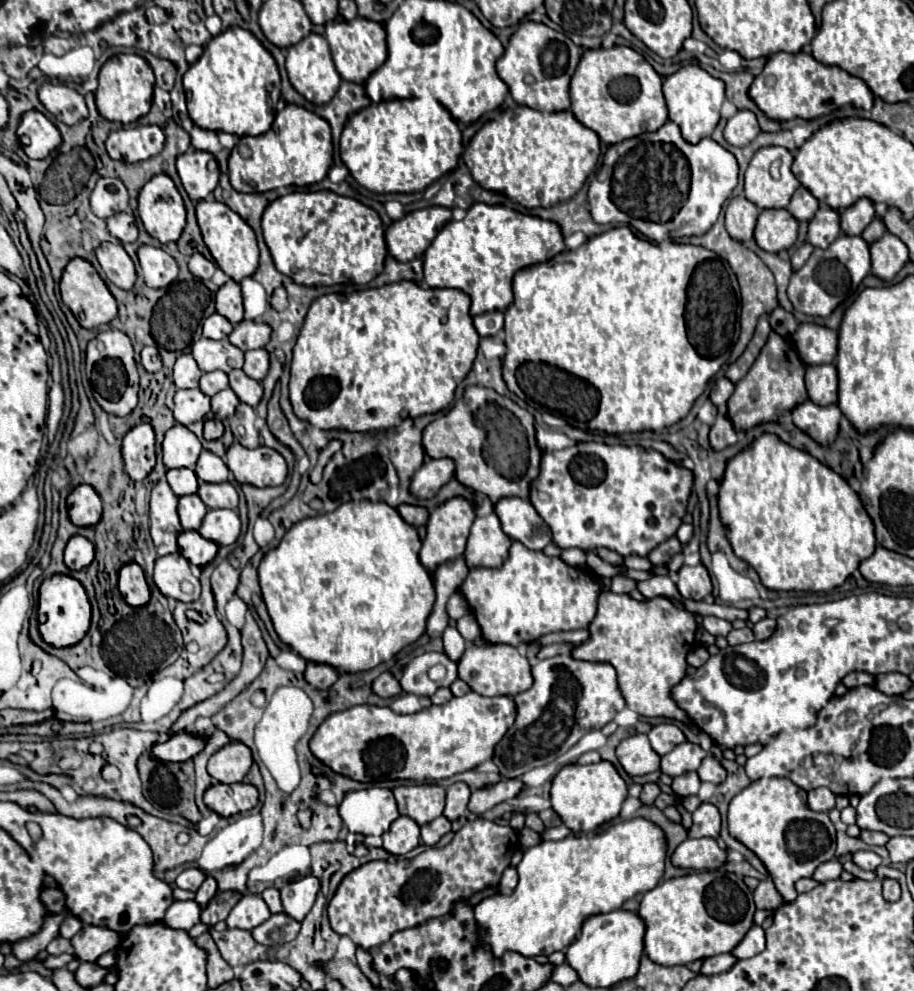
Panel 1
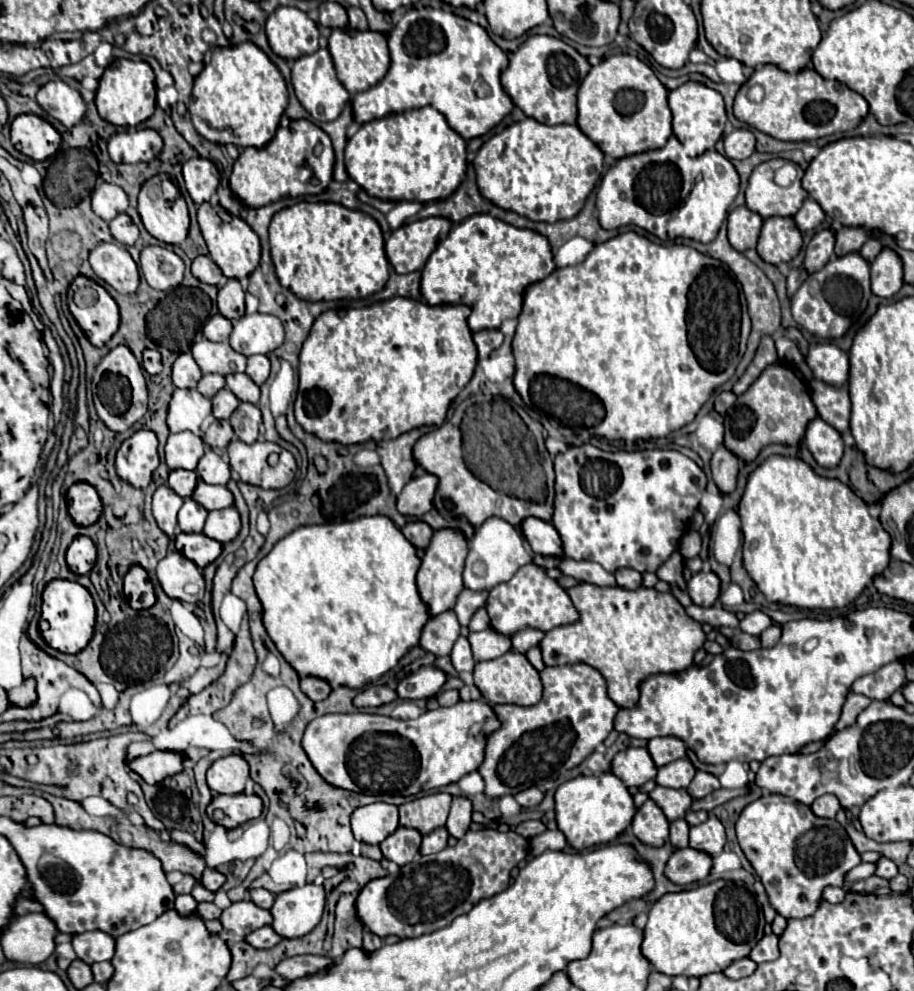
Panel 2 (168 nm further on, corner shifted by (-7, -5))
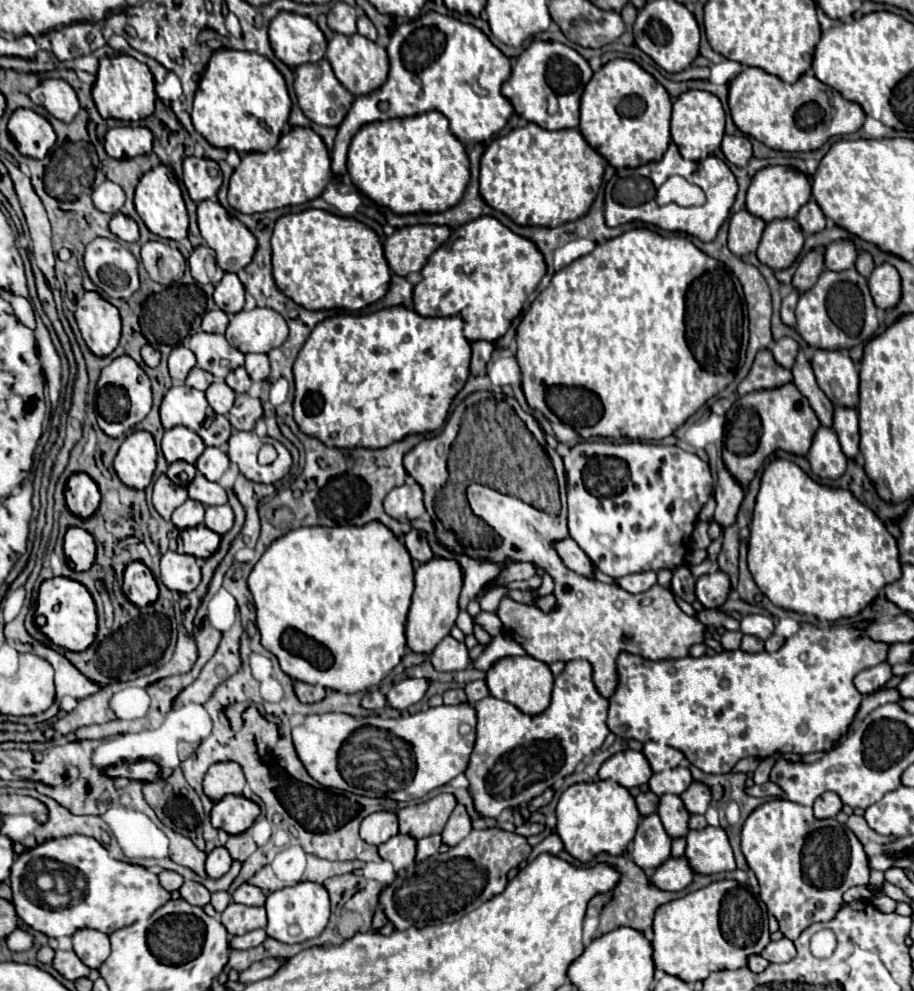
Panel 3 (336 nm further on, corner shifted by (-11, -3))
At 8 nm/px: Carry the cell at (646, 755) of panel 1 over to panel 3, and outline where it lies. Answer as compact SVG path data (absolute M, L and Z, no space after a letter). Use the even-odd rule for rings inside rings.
M633 749L615 753L599 769L599 779L617 781L625 789L645 785L651 775L653 775L653 771L651 771L645 755L639 751L633 751Z

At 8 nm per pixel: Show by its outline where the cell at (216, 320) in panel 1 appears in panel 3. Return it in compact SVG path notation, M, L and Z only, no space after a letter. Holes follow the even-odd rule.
M213 309L205 313L203 323L201 323L203 331L209 331L209 333L225 333L227 325L229 325L229 317L221 309Z

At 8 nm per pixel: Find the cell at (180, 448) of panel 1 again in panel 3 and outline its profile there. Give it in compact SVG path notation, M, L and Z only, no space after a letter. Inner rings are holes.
M183 425L167 429L161 439L161 451L167 463L173 463L173 461L195 463L197 457L203 453L203 449L205 449L203 439L195 431Z

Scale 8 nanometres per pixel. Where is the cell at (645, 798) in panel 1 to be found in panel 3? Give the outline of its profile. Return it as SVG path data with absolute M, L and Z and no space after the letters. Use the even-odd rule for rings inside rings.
M657 813L647 815L641 819L635 839L633 839L633 847L631 847L631 859L643 869L655 869L661 863L665 863L665 859L669 859L671 855L671 839L665 833L661 819Z

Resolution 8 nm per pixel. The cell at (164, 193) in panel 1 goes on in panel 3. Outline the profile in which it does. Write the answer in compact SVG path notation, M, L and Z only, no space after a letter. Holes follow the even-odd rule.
M157 165L139 179L135 187L135 209L151 233L173 241L181 241L187 237L189 219L187 219L185 201L181 195L181 187L175 179L175 173L169 171L169 167Z

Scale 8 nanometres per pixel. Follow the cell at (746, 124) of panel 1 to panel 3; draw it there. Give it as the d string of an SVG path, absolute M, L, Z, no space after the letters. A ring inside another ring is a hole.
M725 135L723 143L721 143L721 151L725 155L725 159L737 167L745 167L753 155L751 151L751 143L745 135Z

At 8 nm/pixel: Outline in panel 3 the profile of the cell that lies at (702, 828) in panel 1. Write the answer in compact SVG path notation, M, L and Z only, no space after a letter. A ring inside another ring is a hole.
M705 827L701 831L689 831L687 835L687 847L685 847L685 859L689 861L689 867L697 875L713 875L719 871L735 871L735 857L729 845L729 839L721 827Z

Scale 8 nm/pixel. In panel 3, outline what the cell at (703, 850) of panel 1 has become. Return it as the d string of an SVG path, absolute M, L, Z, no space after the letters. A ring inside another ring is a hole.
M669 857L659 869L653 871L649 881L663 891L683 891L693 877L695 873L691 871L685 857L679 857L679 859Z

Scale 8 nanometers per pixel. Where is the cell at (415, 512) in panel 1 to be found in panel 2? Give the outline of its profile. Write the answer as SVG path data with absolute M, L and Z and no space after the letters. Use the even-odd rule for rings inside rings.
M409 521L401 531L419 549L425 549L431 541L431 535L433 535L431 525L427 525L425 521Z

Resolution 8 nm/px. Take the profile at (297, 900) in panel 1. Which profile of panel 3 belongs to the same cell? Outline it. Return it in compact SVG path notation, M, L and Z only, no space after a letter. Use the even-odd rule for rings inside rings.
M297 883L293 887L285 887L281 891L273 891L265 901L267 909L267 935L281 943L303 943L307 939L317 937L327 921L329 921L329 895L323 885L317 883Z

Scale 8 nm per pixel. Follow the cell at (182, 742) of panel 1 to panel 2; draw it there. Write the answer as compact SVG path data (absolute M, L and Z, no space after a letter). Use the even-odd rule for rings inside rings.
M153 751L145 757L137 757L137 759L129 761L129 767L135 773L139 773L149 785L155 785L155 783L163 781L169 775L181 773L183 761L185 761L185 757L181 757L181 753Z

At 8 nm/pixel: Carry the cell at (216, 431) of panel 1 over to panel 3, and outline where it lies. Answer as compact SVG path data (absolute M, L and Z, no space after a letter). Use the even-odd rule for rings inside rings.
M209 413L209 417L205 419L203 427L199 429L199 437L213 447L223 447L227 443L227 439L231 437L233 427L229 423L229 419L225 415L217 415L217 413Z

